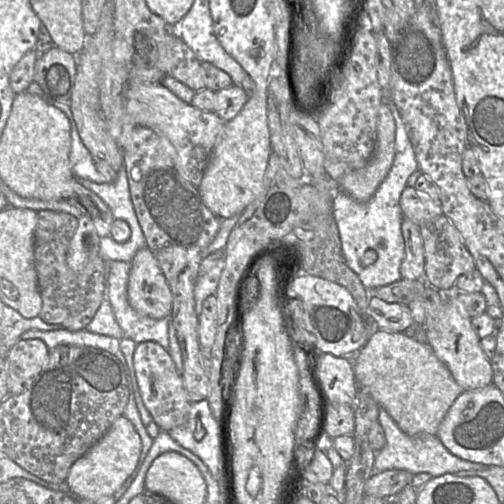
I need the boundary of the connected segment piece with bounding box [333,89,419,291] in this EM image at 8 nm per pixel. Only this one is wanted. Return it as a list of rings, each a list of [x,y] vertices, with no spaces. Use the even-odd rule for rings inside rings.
[[[391,89],[383,92],[383,102],[388,103],[396,125],[395,157],[391,169],[368,202],[358,202],[342,190],[339,190],[333,202],[334,218],[345,262],[369,291],[402,279],[400,266],[405,257],[405,243],[401,230],[404,216],[400,207],[400,198],[407,186],[408,177],[419,168],[400,112],[392,100]],[[368,250],[376,252],[376,261],[363,266],[361,260]]]

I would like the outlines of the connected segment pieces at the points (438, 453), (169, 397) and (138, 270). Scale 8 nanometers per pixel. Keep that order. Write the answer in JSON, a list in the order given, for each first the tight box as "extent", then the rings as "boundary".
[{"extent":[373,407,492,477],"boundary":[[[381,407],[378,423],[384,430],[386,444],[381,450],[374,451],[373,474],[398,469],[406,470],[412,474],[428,473],[433,477],[437,477],[446,473],[455,474],[462,470],[482,470],[492,466],[471,462],[453,455],[436,435],[419,433],[410,436],[405,434],[391,416]]]},{"extent":[133,341,190,431],"boundary":[[[154,341],[137,343],[133,365],[142,401],[161,431],[170,431],[184,424],[190,411],[190,401],[181,375],[176,371],[170,354]]]},{"extent":[127,247,171,319],"boundary":[[[147,247],[138,250],[130,264],[127,286],[130,306],[153,319],[170,317],[171,289],[151,250]]]}]

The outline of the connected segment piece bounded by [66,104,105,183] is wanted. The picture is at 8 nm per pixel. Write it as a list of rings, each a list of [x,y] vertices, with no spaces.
[[[66,104],[66,112],[70,121],[71,145],[69,165],[73,174],[78,179],[87,179],[95,183],[105,183],[105,178],[96,169],[91,153],[79,136],[69,104]]]

